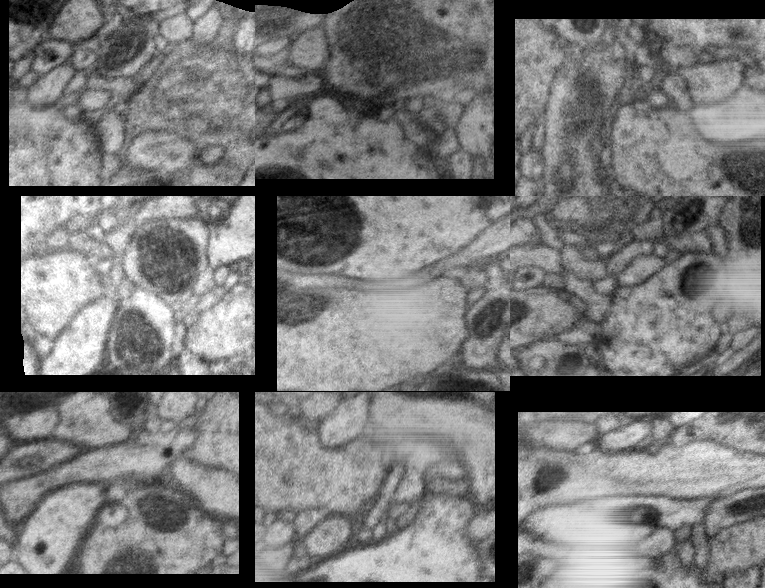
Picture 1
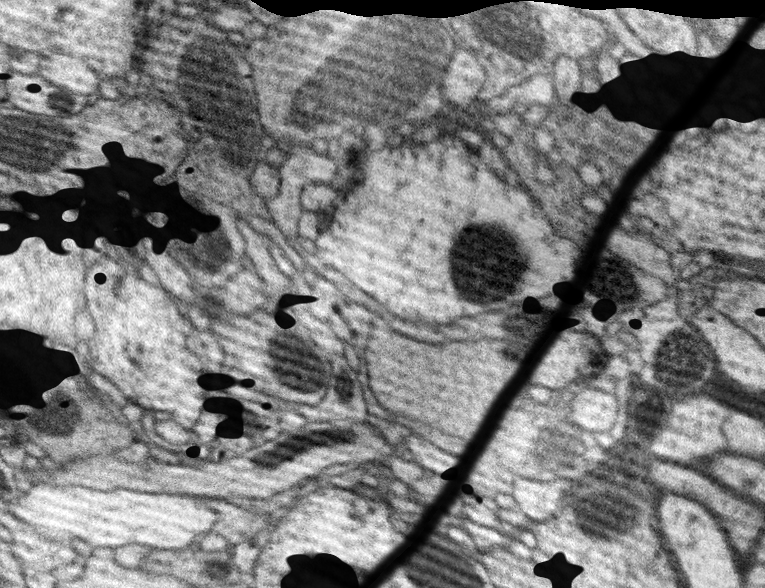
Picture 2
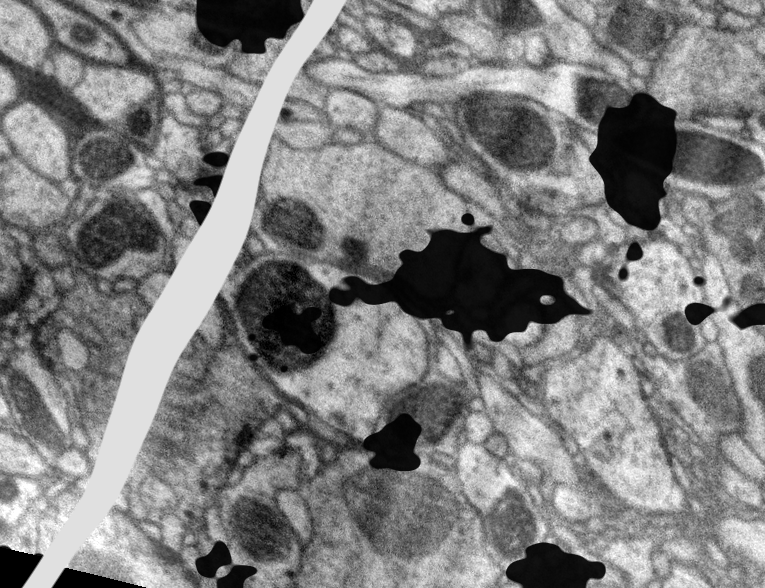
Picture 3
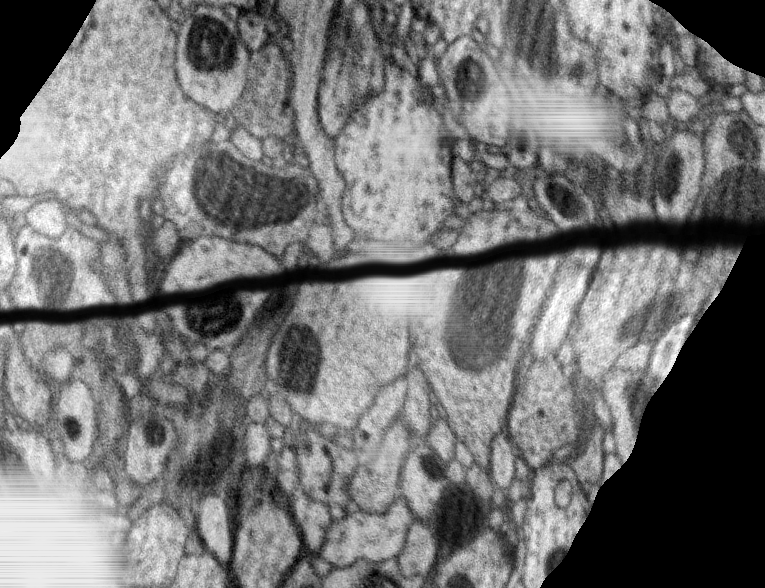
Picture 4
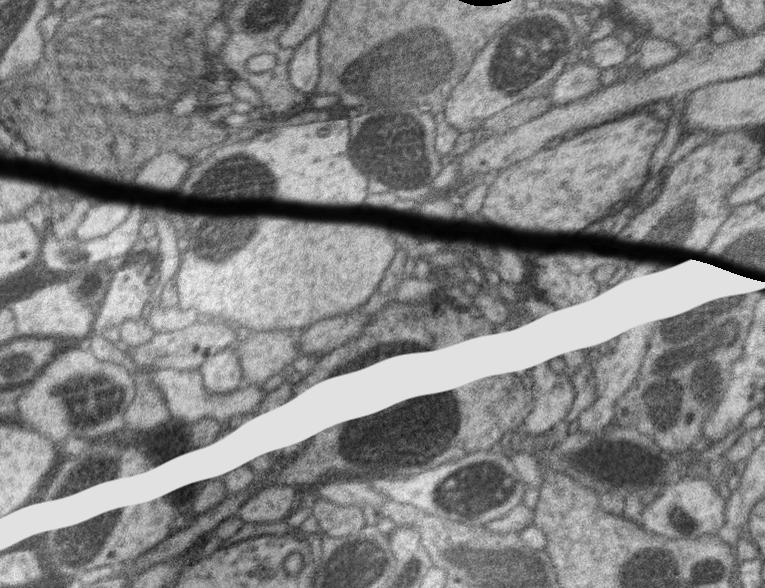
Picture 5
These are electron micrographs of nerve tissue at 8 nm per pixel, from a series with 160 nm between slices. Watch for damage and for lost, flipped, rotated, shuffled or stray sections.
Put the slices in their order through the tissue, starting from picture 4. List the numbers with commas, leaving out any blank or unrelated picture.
4, 5, 3, 1, 2

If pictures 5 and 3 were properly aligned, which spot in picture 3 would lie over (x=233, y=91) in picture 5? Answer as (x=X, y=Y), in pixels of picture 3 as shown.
(x=254, y=436)

